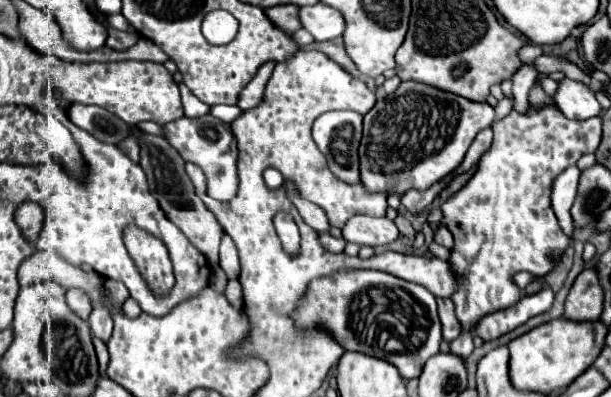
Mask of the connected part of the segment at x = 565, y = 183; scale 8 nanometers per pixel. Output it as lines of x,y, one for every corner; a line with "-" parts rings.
571,166
565,172
561,172
555,178
555,186
553,186
553,194
551,194
551,204
555,206
555,214
559,218
559,222
569,224
573,222
569,210
573,206
573,200
577,196
577,186
579,186
579,168

